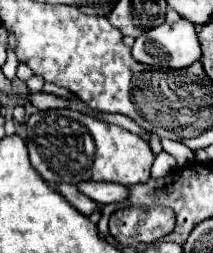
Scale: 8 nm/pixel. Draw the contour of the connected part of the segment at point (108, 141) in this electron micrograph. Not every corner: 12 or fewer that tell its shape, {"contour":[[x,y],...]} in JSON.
{"contour":[[69,108],[27,118],[49,184],[149,180],[149,144]]}

